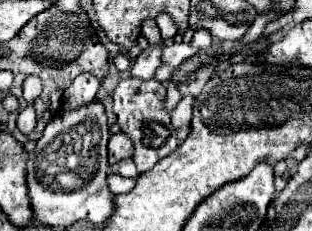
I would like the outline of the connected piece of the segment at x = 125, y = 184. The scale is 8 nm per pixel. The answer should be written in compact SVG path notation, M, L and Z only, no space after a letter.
M110 174L110 188L116 194L128 192L134 184L136 184L136 178L122 178L122 176L116 176L116 174Z

